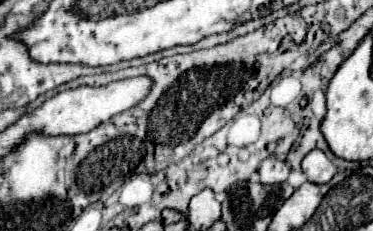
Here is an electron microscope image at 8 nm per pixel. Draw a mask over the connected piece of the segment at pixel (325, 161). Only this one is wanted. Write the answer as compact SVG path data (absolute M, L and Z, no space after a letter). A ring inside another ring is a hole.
M314 149L310 151L304 161L302 161L302 171L306 173L308 181L312 183L328 183L334 175L336 175L336 167L334 163L320 151L320 149Z

